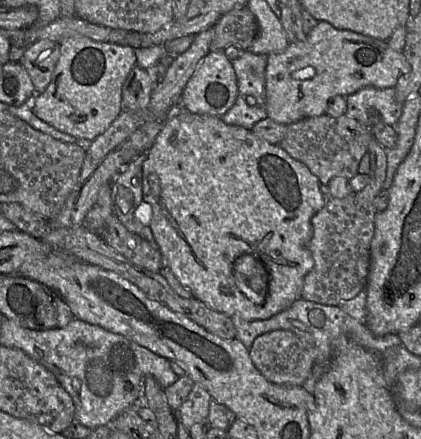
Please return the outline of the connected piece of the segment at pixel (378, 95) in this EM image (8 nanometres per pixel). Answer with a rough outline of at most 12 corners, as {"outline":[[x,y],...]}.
{"outline":[[365,87],[345,98],[345,114],[369,127],[372,114],[395,126],[395,87]]}

